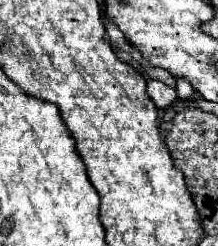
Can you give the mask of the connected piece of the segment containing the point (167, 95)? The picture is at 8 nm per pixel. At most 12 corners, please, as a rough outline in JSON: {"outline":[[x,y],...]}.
{"outline":[[148,79],[146,95],[158,109],[178,99],[166,83]]}

